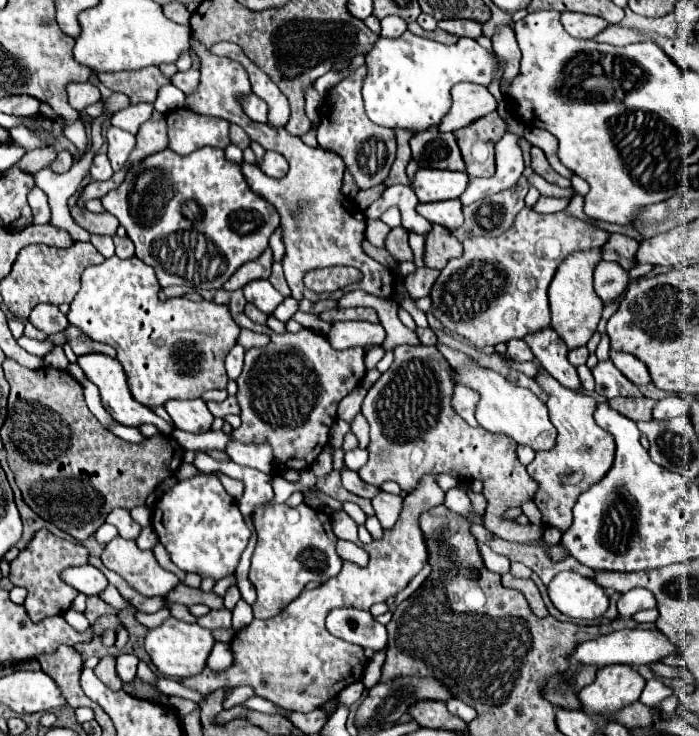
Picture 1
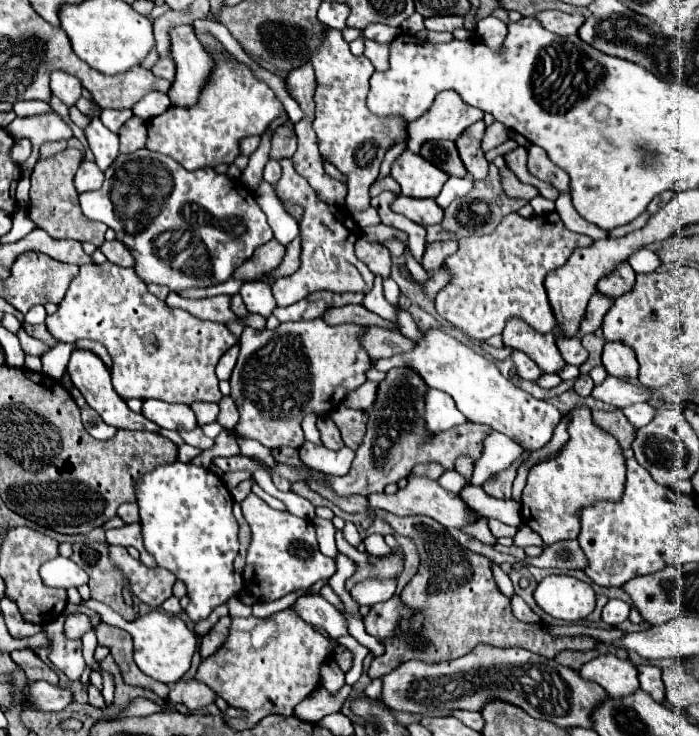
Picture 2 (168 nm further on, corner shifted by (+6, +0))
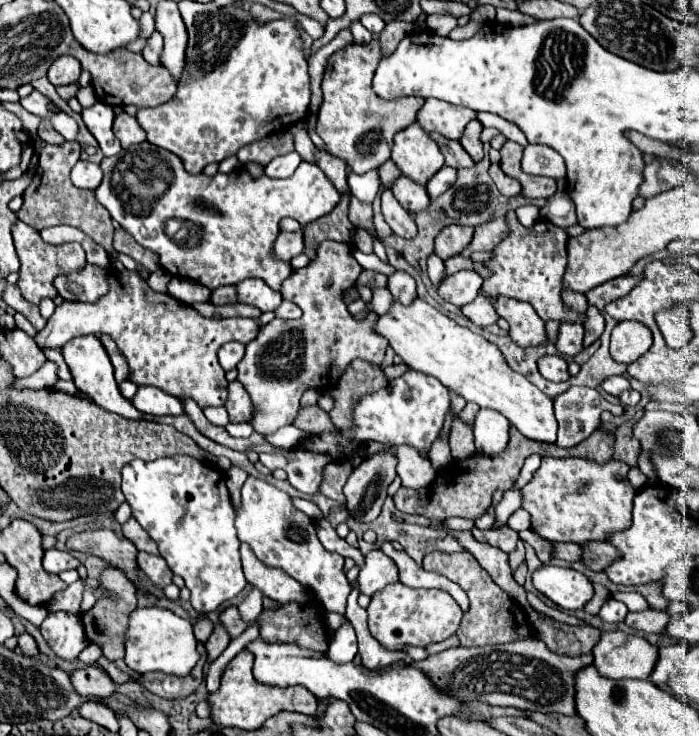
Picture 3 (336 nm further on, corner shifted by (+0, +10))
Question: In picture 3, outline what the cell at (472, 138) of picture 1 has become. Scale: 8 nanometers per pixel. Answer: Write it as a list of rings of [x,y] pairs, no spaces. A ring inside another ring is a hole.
[[[473,120],[473,122],[469,122],[467,124],[467,128],[465,128],[465,132],[463,132],[463,136],[461,136],[461,146],[467,150],[467,154],[475,160],[475,162],[479,162],[481,158],[483,158],[483,142],[481,142],[481,130],[483,130],[483,126],[477,122],[477,120]]]

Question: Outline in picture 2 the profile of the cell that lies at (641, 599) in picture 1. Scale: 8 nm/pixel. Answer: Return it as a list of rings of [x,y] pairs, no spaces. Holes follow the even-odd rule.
[[[609,600],[607,606],[603,608],[603,614],[601,614],[601,620],[609,626],[617,626],[621,622],[625,622],[629,618],[629,612],[631,612],[631,606],[623,600]]]

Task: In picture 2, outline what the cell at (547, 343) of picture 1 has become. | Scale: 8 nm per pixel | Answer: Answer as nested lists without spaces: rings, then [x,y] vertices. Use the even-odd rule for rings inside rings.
[[[509,322],[509,326],[503,330],[503,342],[513,350],[525,352],[547,374],[557,374],[565,366],[565,360],[555,344],[555,336],[537,334],[531,326],[525,326],[525,322]]]

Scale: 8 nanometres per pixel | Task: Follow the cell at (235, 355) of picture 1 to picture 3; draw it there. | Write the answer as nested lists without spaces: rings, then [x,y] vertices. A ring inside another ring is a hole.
[[[227,342],[219,348],[219,364],[225,368],[225,370],[231,370],[235,368],[241,358],[245,354],[245,346],[239,344],[239,342]]]

